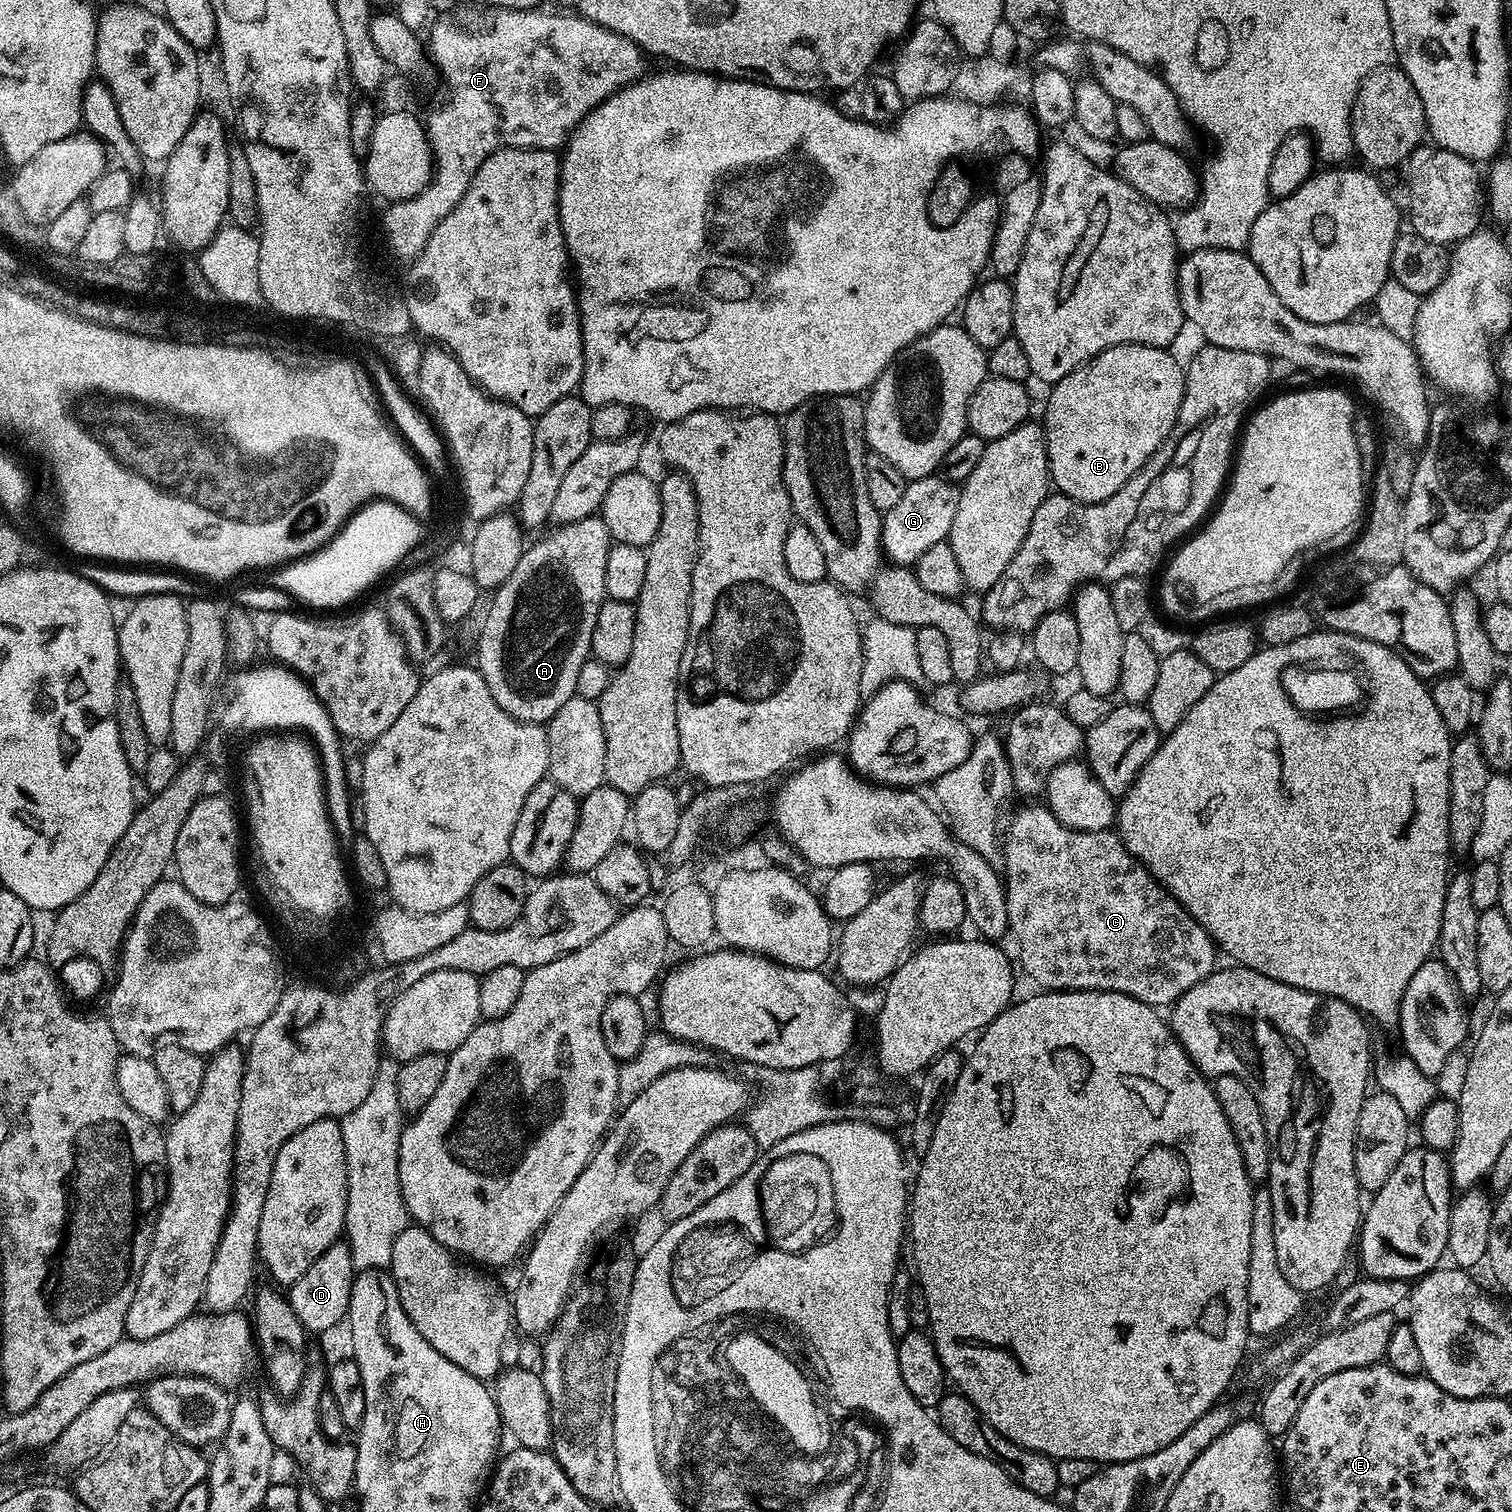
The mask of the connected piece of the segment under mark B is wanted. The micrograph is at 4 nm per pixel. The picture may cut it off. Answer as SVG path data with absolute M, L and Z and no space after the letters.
M1119 344L1113 348L1107 348L1105 352L1099 352L1097 356L1093 356L1091 360L1087 360L1070 374L1066 374L1066 378L1062 378L1057 384L1051 385L1049 392L1052 393L1049 394L1048 405L1044 408L1042 427L1046 450L1048 451L1048 475L1051 483L1055 487L1056 484L1060 487L1057 489L1063 495L1070 497L1072 500L1077 500L1079 504L1097 504L1102 502L1117 492L1160 449L1164 439L1170 434L1172 427L1176 425L1180 403L1184 397L1186 372L1182 364L1179 364L1170 353L1171 351L1163 348L1151 348L1145 344Z

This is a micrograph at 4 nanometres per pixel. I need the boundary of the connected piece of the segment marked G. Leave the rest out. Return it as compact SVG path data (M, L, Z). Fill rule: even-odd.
M940 474L909 481L902 499L888 512L883 513L880 527L881 549L891 563L898 566L913 565L930 550L930 546L947 541L954 514L958 514L960 488Z

